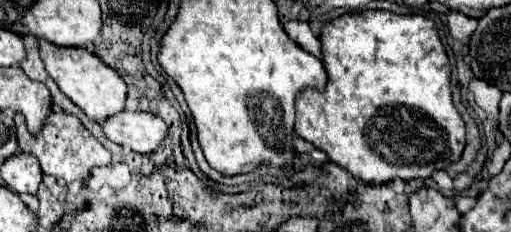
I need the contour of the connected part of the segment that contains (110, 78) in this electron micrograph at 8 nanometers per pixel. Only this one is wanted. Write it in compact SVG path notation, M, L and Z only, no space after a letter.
M40 40L40 56L46 66L46 72L54 78L58 88L78 106L82 112L98 122L104 124L106 118L120 114L126 108L126 82L106 66L98 56L90 54L84 48L58 48L46 40Z

